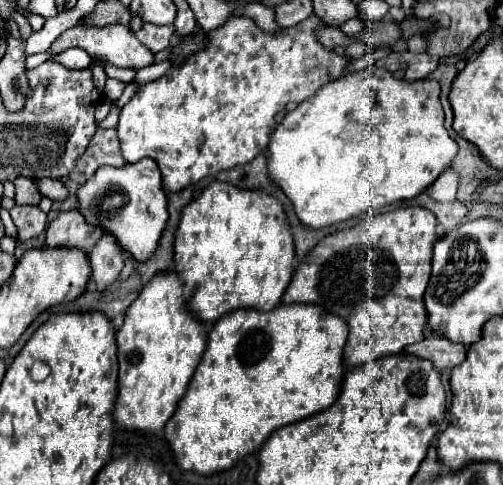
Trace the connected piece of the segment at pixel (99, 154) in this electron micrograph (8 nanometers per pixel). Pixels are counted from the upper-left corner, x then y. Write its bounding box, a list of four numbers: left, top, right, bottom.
[70,127,126,185]

